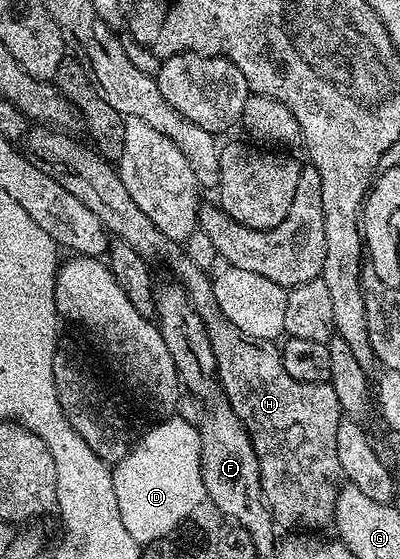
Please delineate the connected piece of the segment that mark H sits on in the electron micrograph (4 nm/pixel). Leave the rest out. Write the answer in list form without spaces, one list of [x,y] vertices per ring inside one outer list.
[[[34,125],[26,132],[24,154],[28,161],[32,161],[32,165],[36,165],[36,169],[48,173],[48,177],[52,177],[56,185],[64,185],[64,189],[68,189],[72,197],[84,201],[84,205],[88,205],[88,209],[92,209],[92,213],[100,217],[100,221],[114,239],[122,239],[128,245],[132,245],[132,249],[136,249],[136,253],[140,253],[140,257],[147,263],[151,265],[163,263],[174,274],[171,276],[181,283],[196,313],[200,313],[204,321],[208,341],[212,341],[212,353],[216,353],[218,382],[222,384],[222,393],[232,405],[236,417],[240,417],[252,441],[252,449],[256,449],[256,461],[260,465],[260,485],[266,504],[270,507],[270,514],[274,516],[275,524],[279,528],[290,527],[286,529],[297,529],[302,533],[318,533],[322,531],[321,527],[329,528],[334,521],[336,497],[340,490],[338,479],[343,478],[340,457],[336,457],[336,431],[342,424],[344,412],[340,401],[336,401],[336,393],[332,385],[296,381],[296,377],[291,377],[288,369],[284,369],[282,348],[275,340],[252,337],[236,329],[232,321],[225,319],[222,310],[216,305],[211,276],[196,265],[192,265],[183,244],[164,237],[164,233],[160,233],[160,229],[152,225],[152,220],[142,212],[140,205],[132,201],[132,193],[124,189],[124,181],[120,181],[117,170],[103,159],[93,146],[83,143],[77,143],[65,130],[55,129],[49,125]]]

